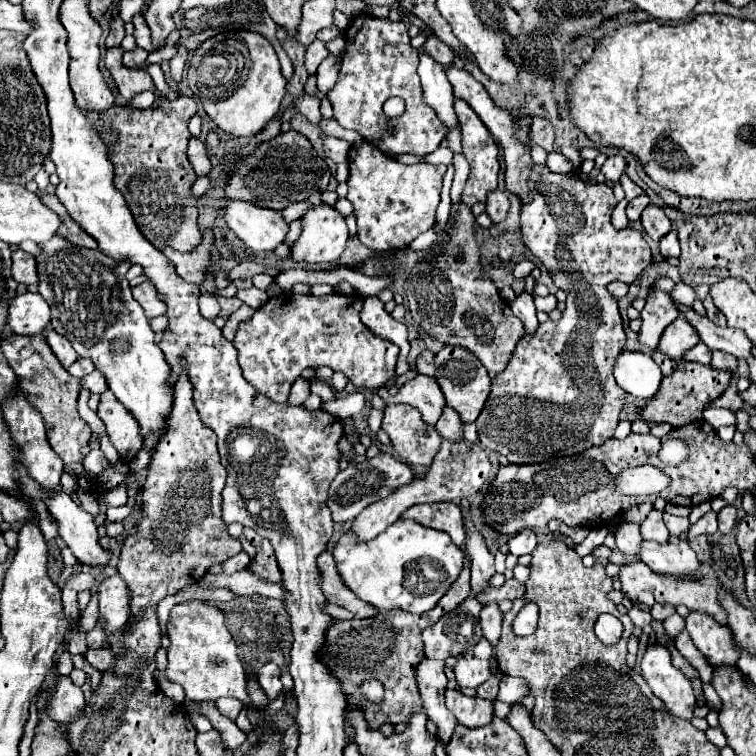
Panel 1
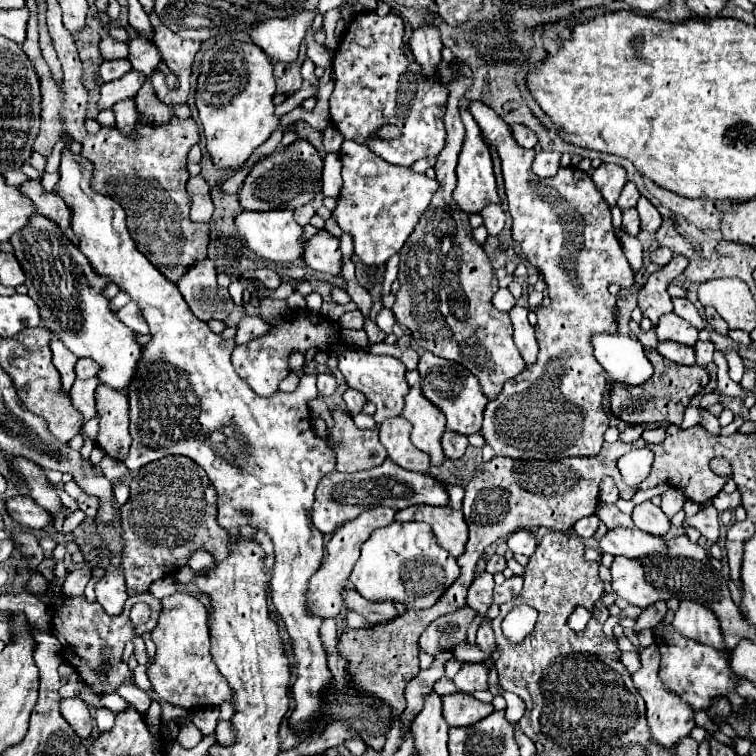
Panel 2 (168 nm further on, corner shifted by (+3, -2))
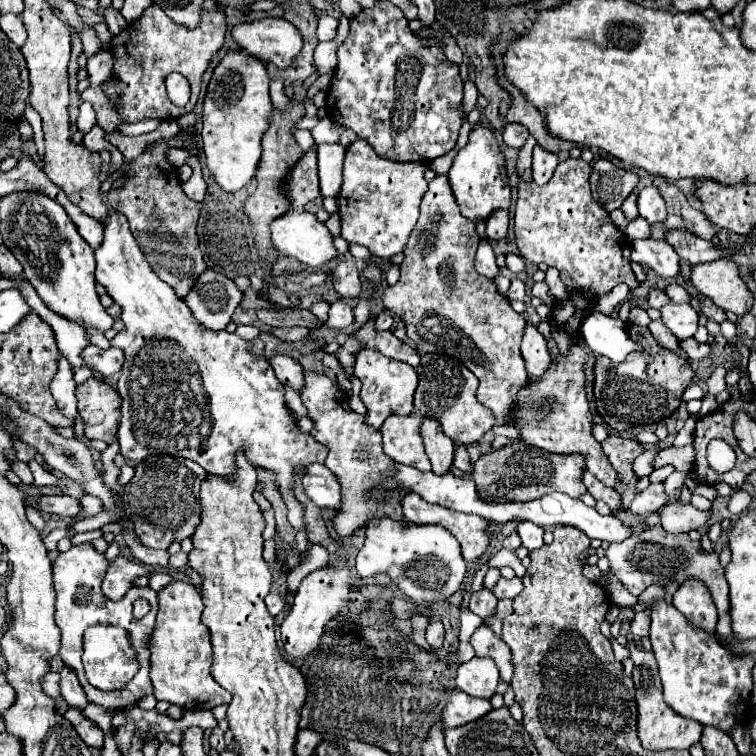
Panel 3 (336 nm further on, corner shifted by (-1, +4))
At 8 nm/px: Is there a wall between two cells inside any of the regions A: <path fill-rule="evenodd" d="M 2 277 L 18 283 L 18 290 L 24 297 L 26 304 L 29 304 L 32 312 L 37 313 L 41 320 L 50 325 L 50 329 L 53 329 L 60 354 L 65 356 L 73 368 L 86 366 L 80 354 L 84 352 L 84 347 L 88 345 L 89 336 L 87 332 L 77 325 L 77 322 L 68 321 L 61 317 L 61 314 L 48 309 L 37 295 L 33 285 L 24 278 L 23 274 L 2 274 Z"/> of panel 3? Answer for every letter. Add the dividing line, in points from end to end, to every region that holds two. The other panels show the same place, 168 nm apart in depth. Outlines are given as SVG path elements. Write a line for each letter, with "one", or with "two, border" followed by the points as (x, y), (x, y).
A: one

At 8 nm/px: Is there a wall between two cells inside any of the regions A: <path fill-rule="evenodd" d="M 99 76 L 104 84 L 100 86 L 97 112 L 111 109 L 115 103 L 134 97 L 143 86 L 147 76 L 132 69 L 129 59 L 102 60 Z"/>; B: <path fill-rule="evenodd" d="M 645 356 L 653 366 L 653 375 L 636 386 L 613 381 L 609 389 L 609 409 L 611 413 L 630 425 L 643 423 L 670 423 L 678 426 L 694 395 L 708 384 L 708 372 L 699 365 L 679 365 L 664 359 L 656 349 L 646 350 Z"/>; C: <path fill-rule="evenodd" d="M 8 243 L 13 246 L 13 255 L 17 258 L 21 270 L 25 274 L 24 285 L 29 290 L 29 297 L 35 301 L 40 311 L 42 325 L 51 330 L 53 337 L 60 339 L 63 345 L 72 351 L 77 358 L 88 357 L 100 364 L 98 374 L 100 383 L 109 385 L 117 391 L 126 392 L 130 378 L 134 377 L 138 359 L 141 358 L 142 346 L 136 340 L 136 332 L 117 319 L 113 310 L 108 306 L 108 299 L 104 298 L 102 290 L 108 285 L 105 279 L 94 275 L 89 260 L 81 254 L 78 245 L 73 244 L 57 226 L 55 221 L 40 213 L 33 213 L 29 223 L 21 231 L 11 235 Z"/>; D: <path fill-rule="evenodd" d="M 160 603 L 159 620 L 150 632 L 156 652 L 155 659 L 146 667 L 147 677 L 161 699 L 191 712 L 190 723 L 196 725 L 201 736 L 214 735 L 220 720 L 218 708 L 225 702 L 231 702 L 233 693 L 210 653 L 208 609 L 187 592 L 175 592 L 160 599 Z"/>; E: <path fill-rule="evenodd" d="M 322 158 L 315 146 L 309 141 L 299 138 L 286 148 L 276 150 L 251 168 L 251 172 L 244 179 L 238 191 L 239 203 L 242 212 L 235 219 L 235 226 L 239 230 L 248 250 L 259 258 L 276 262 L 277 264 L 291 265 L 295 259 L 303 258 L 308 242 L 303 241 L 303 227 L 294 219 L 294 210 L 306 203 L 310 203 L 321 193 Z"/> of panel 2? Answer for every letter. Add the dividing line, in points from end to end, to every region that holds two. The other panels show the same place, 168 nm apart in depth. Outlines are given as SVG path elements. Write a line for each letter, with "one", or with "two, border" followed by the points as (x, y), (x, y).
A: two, border (131, 69), (120, 77), (104, 83)
B: one
C: one
D: two, border (218, 707), (208, 706), (191, 713)
E: two, border (242, 210), (288, 209), (293, 211)

